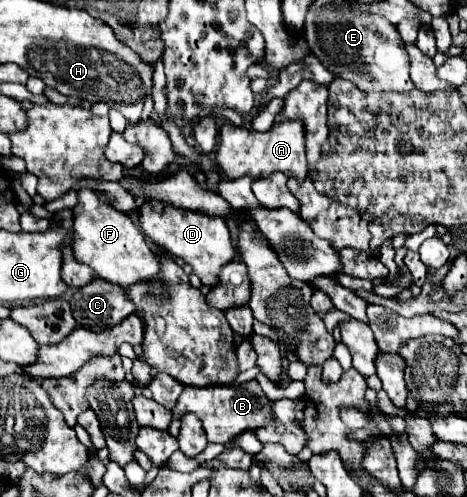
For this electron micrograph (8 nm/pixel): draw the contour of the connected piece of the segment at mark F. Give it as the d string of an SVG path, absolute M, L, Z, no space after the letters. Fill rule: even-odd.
M89 188L79 192L79 202L73 212L73 254L79 262L91 266L99 278L121 288L131 288L137 282L149 282L159 272L157 254L125 212L101 202Z

